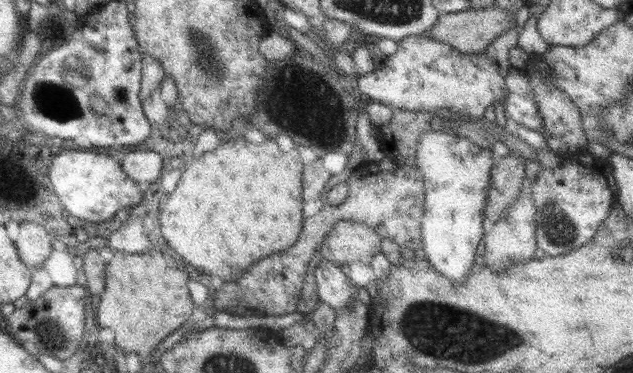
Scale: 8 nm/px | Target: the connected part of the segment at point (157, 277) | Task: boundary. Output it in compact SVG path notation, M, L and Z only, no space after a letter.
M154 249L144 253L128 253L123 251L112 251L113 256L105 263L105 286L103 293L95 300L96 322L102 329L110 329L114 332L115 345L122 353L135 353L138 357L146 357L156 349L167 335L178 330L186 321L191 318L191 299L186 285L186 271L176 267L159 251Z

